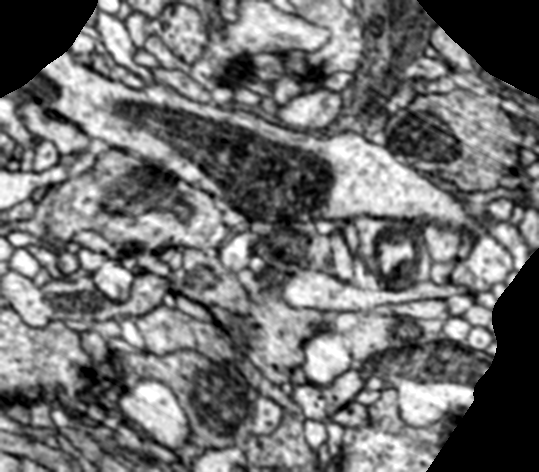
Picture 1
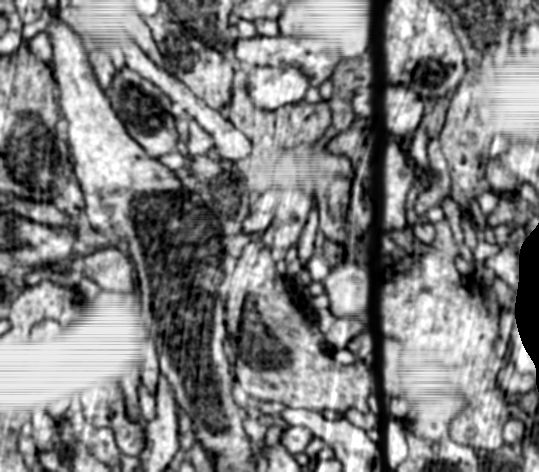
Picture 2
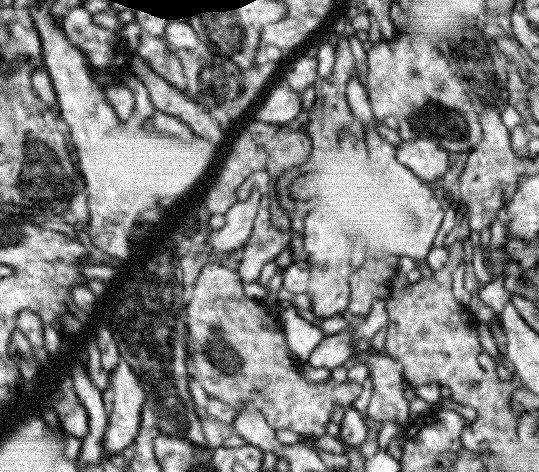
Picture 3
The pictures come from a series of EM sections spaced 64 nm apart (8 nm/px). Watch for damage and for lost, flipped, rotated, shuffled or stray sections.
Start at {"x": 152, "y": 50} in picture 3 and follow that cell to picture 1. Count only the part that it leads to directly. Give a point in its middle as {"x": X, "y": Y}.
{"x": 432, "y": 309}

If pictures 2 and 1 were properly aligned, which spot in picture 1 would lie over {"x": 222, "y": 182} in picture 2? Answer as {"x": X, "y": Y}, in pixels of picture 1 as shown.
{"x": 295, "y": 248}

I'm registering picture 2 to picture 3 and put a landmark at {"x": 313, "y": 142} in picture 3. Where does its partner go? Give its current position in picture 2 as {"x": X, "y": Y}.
{"x": 334, "y": 112}

